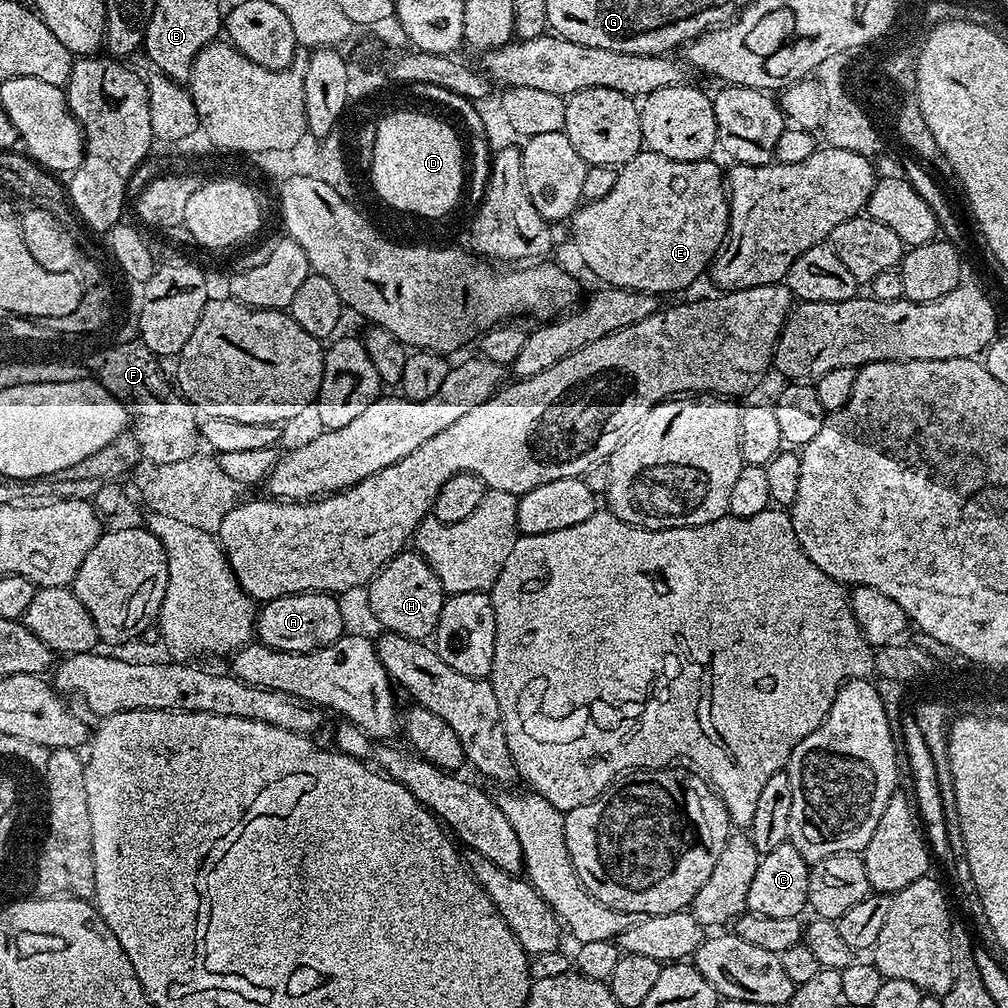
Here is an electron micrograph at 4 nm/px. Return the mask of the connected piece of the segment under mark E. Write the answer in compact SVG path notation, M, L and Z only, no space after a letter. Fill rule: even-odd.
M641 150L637 152L633 160L628 161L616 173L614 188L608 194L597 200L590 200L581 203L580 207L572 213L570 225L572 224L572 240L576 243L576 252L580 255L580 260L600 279L605 285L614 288L629 288L635 292L680 292L683 288L688 288L699 276L705 273L713 256L720 251L728 235L728 194L726 191L726 176L715 164L715 159L695 160L694 162L678 162L666 158L662 154L651 150Z

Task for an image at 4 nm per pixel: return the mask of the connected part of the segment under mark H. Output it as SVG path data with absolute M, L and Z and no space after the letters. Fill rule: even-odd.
M405 550L384 565L366 586L368 608L384 632L402 634L406 638L427 641L438 626L446 593L440 579L424 557L415 550Z

